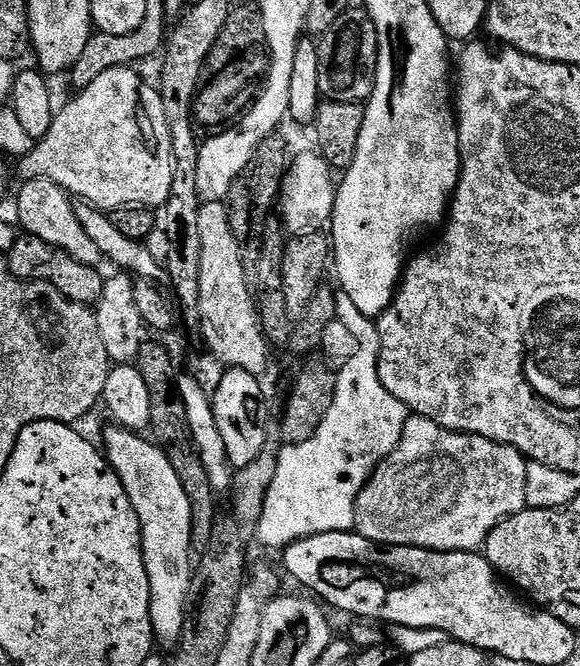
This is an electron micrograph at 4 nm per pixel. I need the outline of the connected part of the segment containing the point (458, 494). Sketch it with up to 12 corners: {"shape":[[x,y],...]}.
{"shape":[[413,415],[354,506],[376,544],[475,552],[517,448]]}

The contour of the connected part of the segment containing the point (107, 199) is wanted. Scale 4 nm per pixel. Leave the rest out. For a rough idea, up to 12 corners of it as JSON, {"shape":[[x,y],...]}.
{"shape":[[132,66],[53,115],[43,179],[101,210],[170,198],[163,100]]}

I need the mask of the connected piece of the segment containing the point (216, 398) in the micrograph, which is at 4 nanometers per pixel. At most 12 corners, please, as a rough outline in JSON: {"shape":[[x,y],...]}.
{"shape":[[229,367],[211,393],[228,462],[244,470],[268,444],[261,377]]}

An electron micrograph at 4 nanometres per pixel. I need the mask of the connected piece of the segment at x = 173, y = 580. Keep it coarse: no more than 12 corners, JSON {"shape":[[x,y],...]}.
{"shape":[[110,424],[138,514],[153,635],[191,603],[192,504],[169,453]]}

